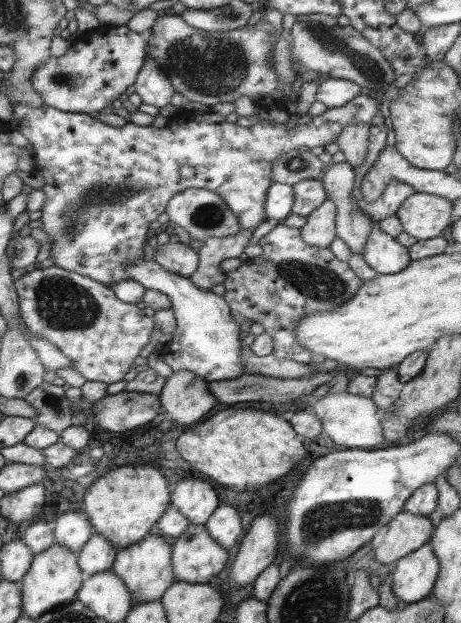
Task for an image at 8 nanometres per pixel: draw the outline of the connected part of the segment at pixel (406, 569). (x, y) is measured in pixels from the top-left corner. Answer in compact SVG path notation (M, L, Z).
M428 543L423 544L391 567L390 586L398 600L410 604L431 594L438 576L438 562L431 551Z

